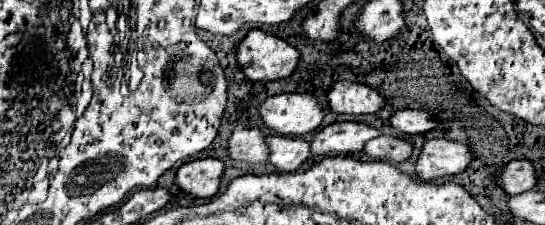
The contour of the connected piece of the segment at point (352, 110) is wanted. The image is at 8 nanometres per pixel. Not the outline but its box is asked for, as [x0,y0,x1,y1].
[326,80,384,114]

